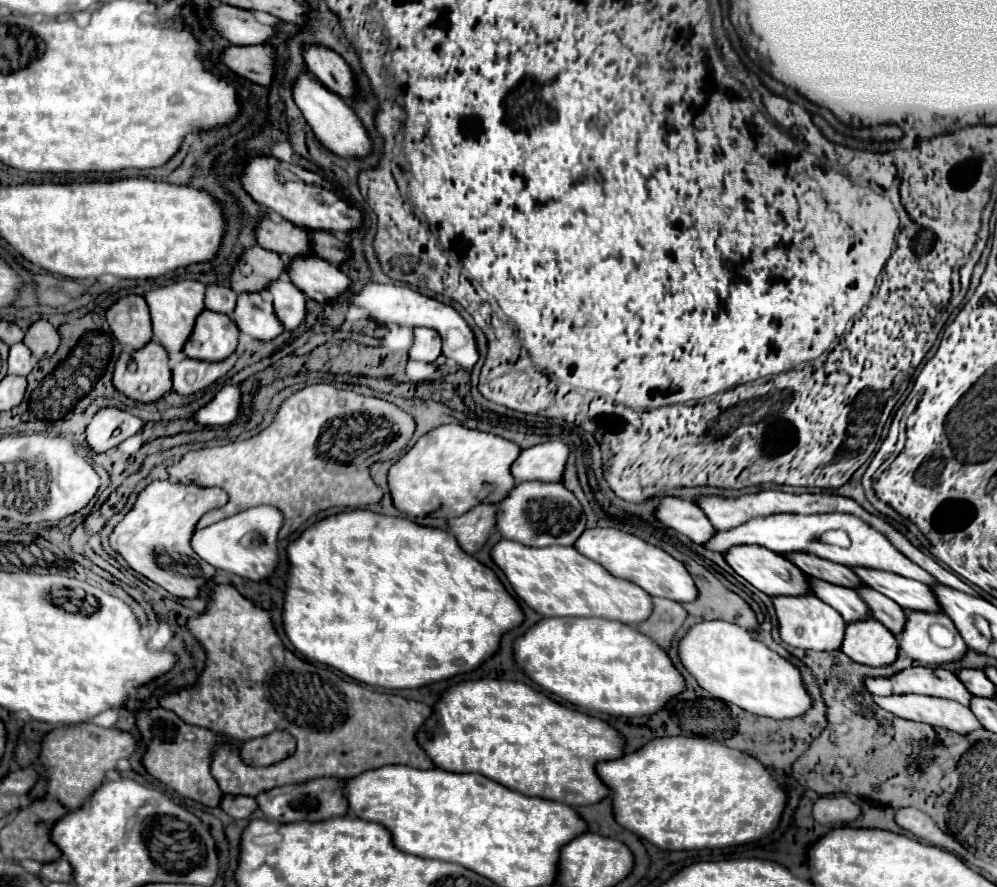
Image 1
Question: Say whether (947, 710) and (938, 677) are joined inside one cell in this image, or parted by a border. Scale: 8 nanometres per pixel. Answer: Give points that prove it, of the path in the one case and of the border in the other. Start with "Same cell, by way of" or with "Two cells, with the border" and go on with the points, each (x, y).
Two cells, with the border (870, 693), (881, 696), (915, 693), (954, 700), (969, 707)

